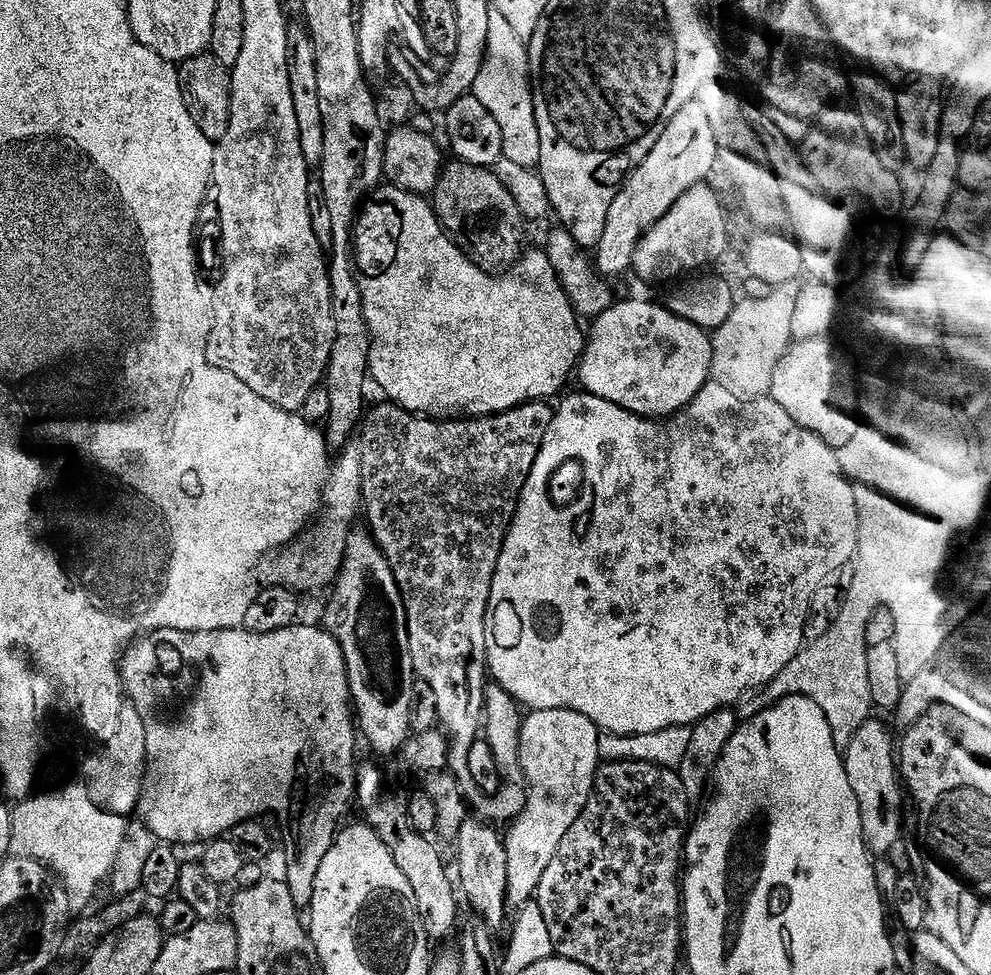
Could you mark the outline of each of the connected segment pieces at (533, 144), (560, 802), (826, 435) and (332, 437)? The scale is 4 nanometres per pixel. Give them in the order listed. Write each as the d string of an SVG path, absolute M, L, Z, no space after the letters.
M495 10L488 14L488 41L484 47L484 61L478 70L472 92L486 106L486 110L498 122L502 136L503 157L522 167L535 169L540 162L540 139L532 109L532 83L528 81L528 49L506 26L506 18Z
M559 708L558 710L532 710L523 717L520 727L519 771L524 771L523 783L527 788L528 802L524 812L509 825L505 835L504 850L507 868L507 903L514 908L535 897L537 886L541 882L546 867L550 866L557 848L566 838L570 826L578 822L582 810L588 801L588 793L592 791L592 781L596 779L596 770L601 763L600 738L601 731L586 714L578 714L574 710Z
M800 338L797 344L789 343L780 353L780 361L776 364L774 378L770 382L770 398L798 426L804 428L807 432L813 432L821 442L828 445L829 449L835 450L849 441L854 418L852 411L857 411L858 400L856 404L856 384L852 381L852 372L848 369L848 364L842 357L836 353L836 348L831 344L828 338Z
M355 286L332 289L332 317L334 318L334 342L326 373L326 392L330 396L330 410L326 419L326 439L329 445L342 443L357 431L365 411L364 383L370 380L368 370L368 327L364 321L362 298Z

